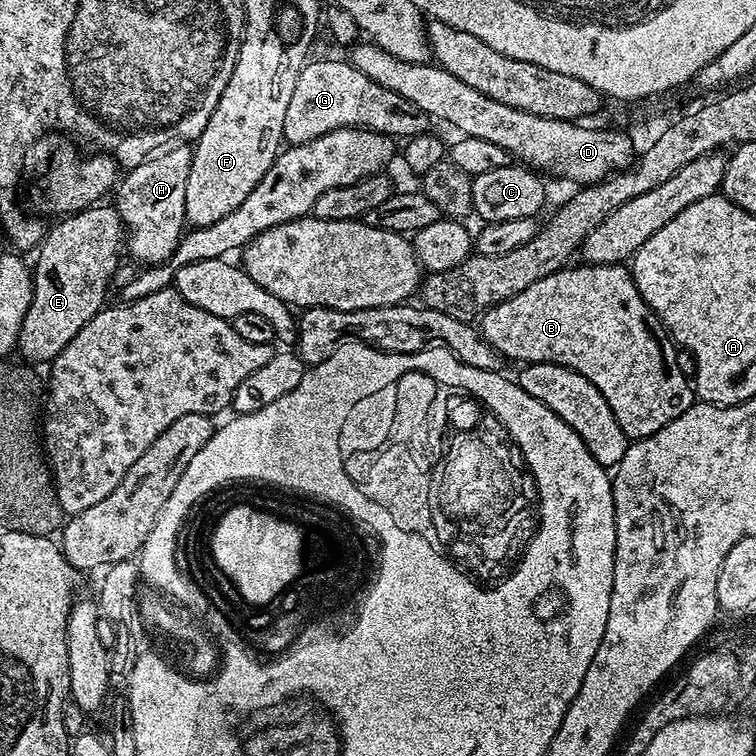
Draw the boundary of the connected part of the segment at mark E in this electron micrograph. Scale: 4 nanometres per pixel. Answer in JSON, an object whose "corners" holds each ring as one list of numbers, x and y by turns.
{"corners":[[108,202,65,216,45,231,38,245,40,257,31,269,33,300,22,320,18,341,18,352,25,361,55,360,74,334,100,313,106,304,104,295,110,292,111,276,122,263,120,252,122,256,125,244,120,211]]}

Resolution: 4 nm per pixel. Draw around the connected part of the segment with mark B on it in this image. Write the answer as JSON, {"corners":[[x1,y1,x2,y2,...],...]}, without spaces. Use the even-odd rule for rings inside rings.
{"corners":[[581,263,579,267,559,268,557,272,546,274,546,278,538,278,534,286,526,286,522,294,514,294,514,298,487,308,478,320,480,333,505,361,520,360,521,365,550,362,582,374,582,378,606,398,629,441,641,440,662,430,662,426,674,422,674,418,692,407,693,385,676,365,674,341,642,298,631,271,623,263]]}

